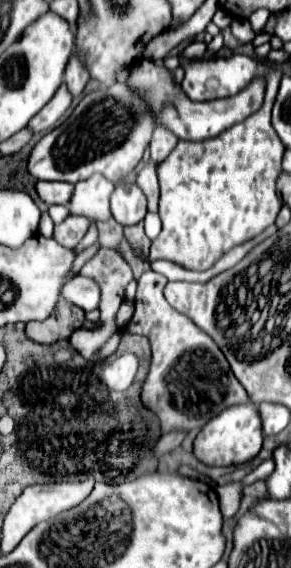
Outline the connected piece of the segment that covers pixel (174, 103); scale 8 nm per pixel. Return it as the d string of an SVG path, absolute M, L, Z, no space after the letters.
M141 58L133 64L129 84L137 92L141 92L141 96L145 96L149 108L153 110L153 114L161 126L169 128L181 140L189 140L189 142L203 142L203 140L215 138L223 130L231 128L233 124L243 122L247 116L251 116L253 112L257 112L261 108L263 94L265 94L265 78L255 78L253 82L249 82L249 88L243 88L235 96L209 100L209 102L191 102L181 92L181 88L173 82L173 76L165 66L159 66L151 60L145 60L145 58Z

